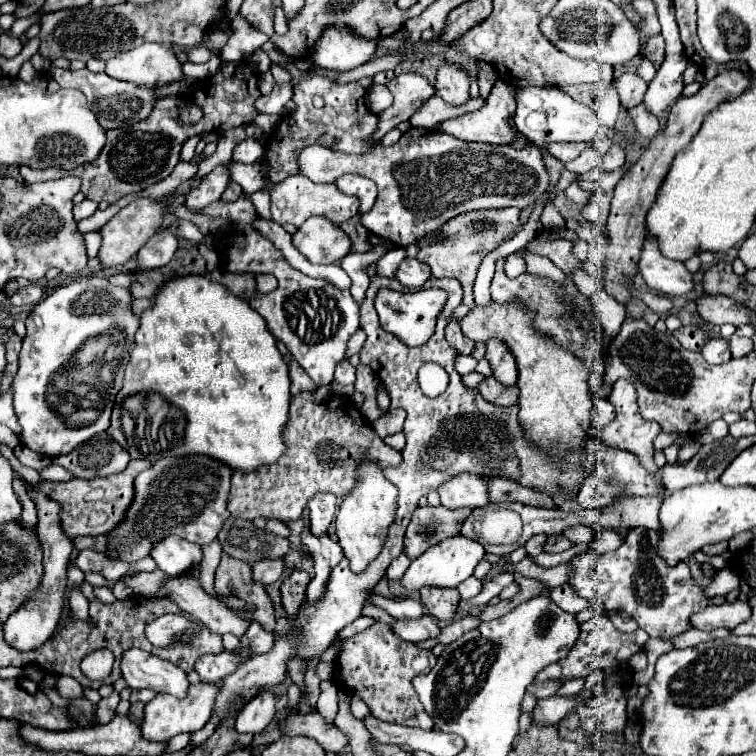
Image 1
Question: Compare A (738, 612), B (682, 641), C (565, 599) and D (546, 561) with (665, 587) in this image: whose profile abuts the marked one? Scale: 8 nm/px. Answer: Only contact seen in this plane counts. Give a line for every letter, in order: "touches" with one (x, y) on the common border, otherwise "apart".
A: touches (697, 611)
B: touches (680, 633)
C: touches (577, 594)
D: touches (574, 555)

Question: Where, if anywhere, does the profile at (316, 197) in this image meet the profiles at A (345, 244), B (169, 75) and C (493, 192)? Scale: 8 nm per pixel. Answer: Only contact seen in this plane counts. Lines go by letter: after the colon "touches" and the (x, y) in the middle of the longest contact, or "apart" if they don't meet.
A: touches (319, 215)
B: apart
C: touches (314, 181)

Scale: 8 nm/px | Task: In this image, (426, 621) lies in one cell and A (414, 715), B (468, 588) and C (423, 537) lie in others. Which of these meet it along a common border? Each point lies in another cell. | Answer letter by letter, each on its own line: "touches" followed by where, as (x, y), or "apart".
A: touches (400, 637)
B: apart
C: apart

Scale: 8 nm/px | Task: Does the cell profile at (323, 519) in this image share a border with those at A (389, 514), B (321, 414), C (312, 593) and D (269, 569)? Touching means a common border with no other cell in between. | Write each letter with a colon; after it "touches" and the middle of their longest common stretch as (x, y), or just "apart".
A: touches (334, 516)
B: touches (321, 491)
C: touches (315, 534)
D: apart

